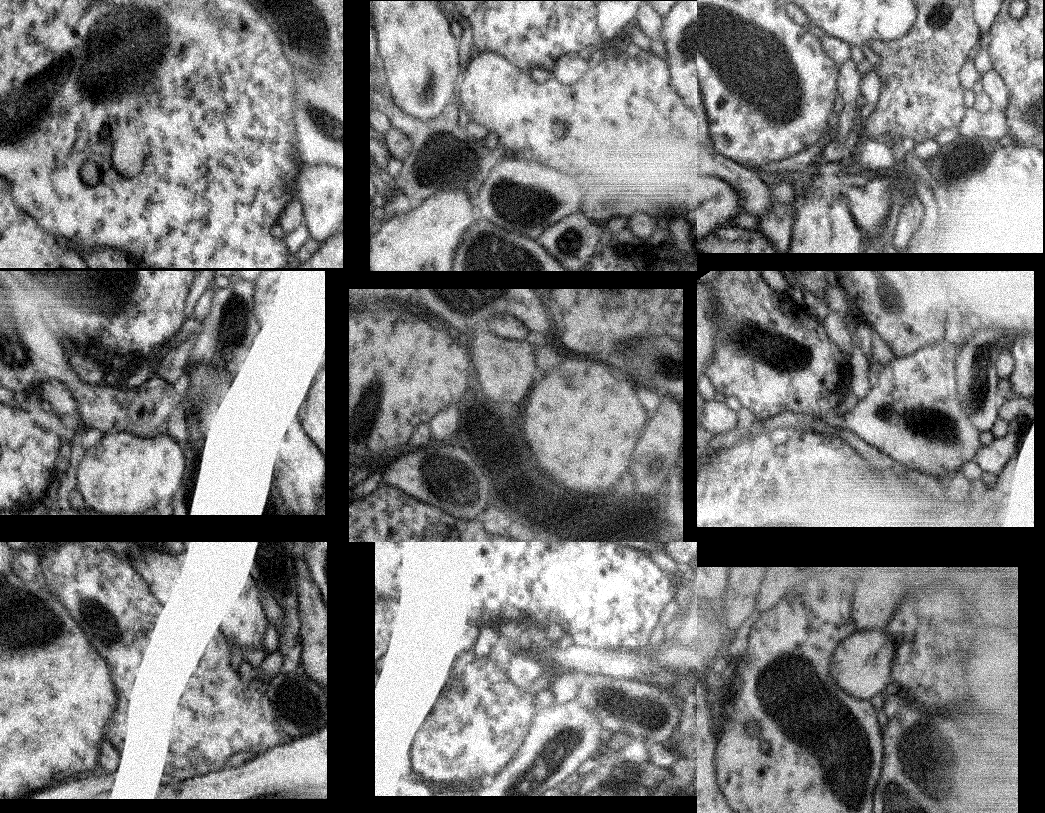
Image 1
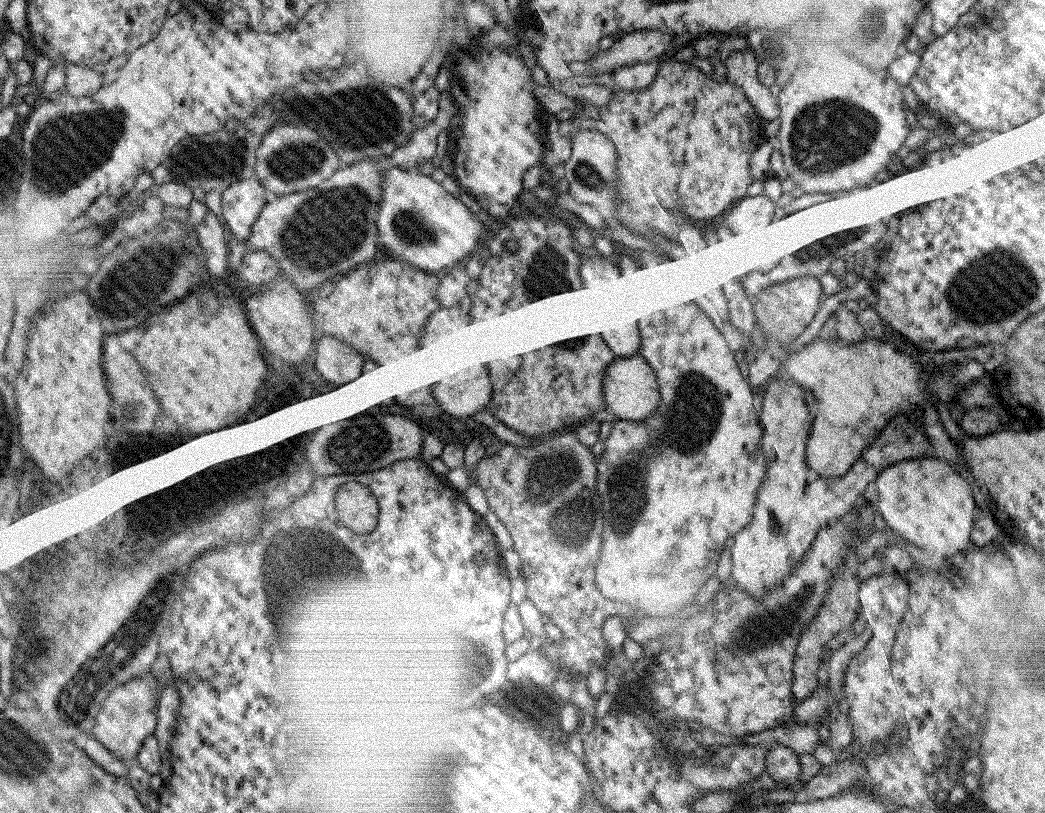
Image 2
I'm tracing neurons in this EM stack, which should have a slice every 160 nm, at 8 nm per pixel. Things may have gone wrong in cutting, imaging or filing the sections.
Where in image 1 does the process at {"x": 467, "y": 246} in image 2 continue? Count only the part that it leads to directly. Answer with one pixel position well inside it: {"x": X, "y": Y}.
{"x": 418, "y": 246}

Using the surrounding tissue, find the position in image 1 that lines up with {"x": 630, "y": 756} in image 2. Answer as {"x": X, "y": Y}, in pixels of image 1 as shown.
{"x": 858, "y": 198}

